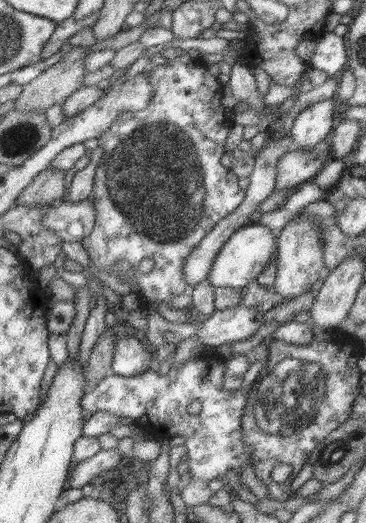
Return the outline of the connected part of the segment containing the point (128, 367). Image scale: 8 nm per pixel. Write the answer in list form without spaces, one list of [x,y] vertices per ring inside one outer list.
[[[121,334],[114,344],[112,371],[121,376],[135,376],[150,369],[150,351],[144,350],[141,338]]]

